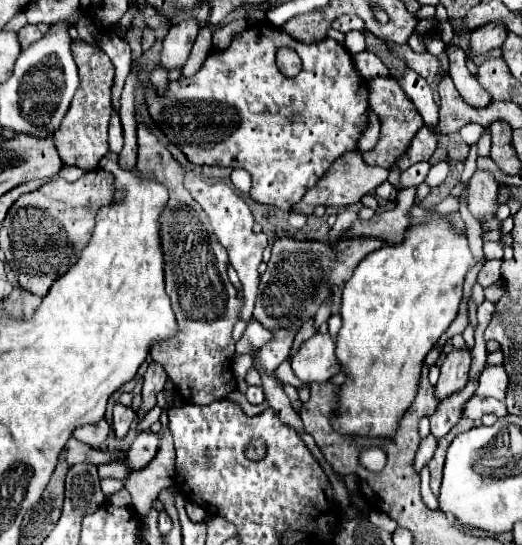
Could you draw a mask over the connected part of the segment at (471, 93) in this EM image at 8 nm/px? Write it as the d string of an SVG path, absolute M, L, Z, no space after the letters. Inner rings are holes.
M448 45L446 47L446 55L450 59L450 77L460 93L460 97L464 101L468 101L468 105L472 105L474 109L484 109L490 105L490 93L486 93L486 89L482 89L482 85L478 85L476 77L468 71L466 67L466 53L460 45Z

